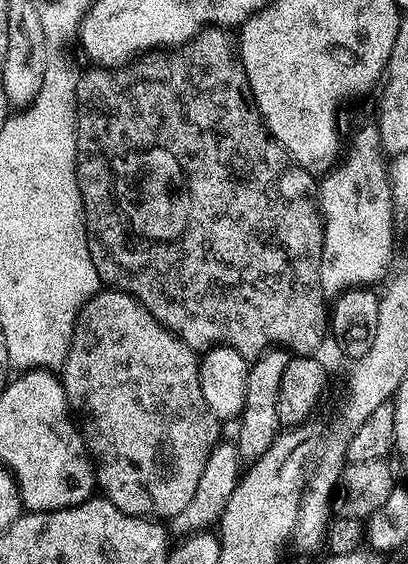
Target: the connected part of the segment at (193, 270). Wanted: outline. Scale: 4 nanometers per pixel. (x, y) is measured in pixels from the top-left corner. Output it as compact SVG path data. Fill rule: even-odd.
M88 69L88 70L92 70L92 71L88 71L88 72L87 72L87 71L86 71L86 70L85 70L85 71L84 71L84 72L83 72L83 74L81 74L81 77L80 77L80 80L79 80L79 81L78 81L78 85L77 85L77 86L76 86L76 134L75 134L75 136L76 136L76 180L77 180L77 181L78 181L78 185L79 185L79 186L80 186L80 196L81 196L81 197L82 197L82 201L83 201L83 202L84 202L84 228L85 228L85 229L87 229L87 231L88 231L88 248L89 248L89 249L90 249L90 253L91 253L91 254L92 254L92 260L93 260L93 261L94 261L94 265L95 265L95 266L96 266L96 272L98 272L98 274L100 274L100 277L101 277L101 280L103 280L103 282L104 282L104 283L105 283L105 284L108 284L108 285L111 285L111 286L112 286L112 287L113 287L113 288L116 288L116 289L119 289L119 290L121 290L121 291L127 291L127 292L128 292L128 294L130 294L130 295L133 295L133 296L134 296L134 297L135 297L135 298L136 298L136 299L139 299L139 300L140 300L140 302L141 302L141 303L143 303L143 304L144 304L144 306L145 306L145 307L147 307L147 308L148 308L148 310L149 310L149 311L151 311L151 312L152 312L152 314L153 314L153 315L155 315L155 316L156 316L156 318L157 318L157 319L159 319L159 321L160 321L160 323L161 323L161 325L163 325L163 327L164 327L164 328L166 328L166 330L167 330L167 331L172 331L172 332L173 332L173 333L174 333L174 334L175 334L175 335L176 335L176 336L178 336L178 338L179 338L179 339L181 339L181 340L182 340L182 341L183 341L183 342L184 342L184 344L185 344L185 345L186 345L186 346L188 346L188 347L191 347L191 348L193 348L193 349L211 349L211 348L213 348L213 347L215 347L215 346L217 346L217 345L219 345L219 346L221 346L221 347L232 347L232 348L233 348L233 349L234 349L234 350L236 350L236 351L237 351L237 352L238 352L238 353L242 353L242 357L243 357L243 358L244 358L244 359L247 359L247 360L249 360L249 361L251 361L251 360L253 360L253 359L257 359L257 357L258 357L258 356L260 356L260 355L263 355L263 354L264 354L264 352L265 352L265 351L267 351L267 350L269 350L269 349L270 349L270 348L273 348L273 347L274 347L274 346L275 346L275 345L281 345L281 346L282 346L282 347L283 347L283 348L286 348L286 349L287 349L287 350L288 350L288 351L289 351L289 352L292 352L292 353L295 353L295 354L296 354L296 355L297 355L297 356L300 356L300 357L312 357L312 356L315 356L315 355L316 355L316 354L317 354L317 352L316 352L316 350L318 350L318 349L319 349L319 347L320 347L320 342L322 342L322 341L323 341L323 339L324 339L324 335L325 335L325 339L326 339L326 332L327 332L327 331L328 331L328 330L329 330L329 327L330 327L330 315L329 315L329 312L328 312L328 311L327 311L327 310L326 310L326 303L325 303L325 307L324 307L324 302L326 302L326 296L325 296L325 294L324 294L324 290L323 290L323 289L322 289L322 285L321 285L321 284L320 284L320 258L321 258L321 257L322 257L322 241L323 241L323 240L324 240L324 227L323 227L323 224L322 224L322 220L321 220L321 217L320 217L320 214L319 214L319 212L318 212L318 203L317 203L317 200L316 200L316 199L315 199L315 198L314 198L314 175L313 175L313 172L311 172L311 171L307 171L307 170L306 170L306 168L305 168L305 167L299 167L299 165L297 165L297 163L296 163L296 162L295 162L295 161L294 161L294 160L293 160L293 159L292 159L292 158L291 158L291 157L290 157L290 156L288 156L288 155L287 155L287 154L286 154L286 153L285 153L285 152L284 152L284 147L283 147L283 146L282 146L282 144L281 144L281 143L277 143L277 142L276 142L276 140L275 140L275 139L273 139L273 138L272 138L272 135L271 135L271 134L270 134L270 132L269 132L269 131L268 131L268 126L266 126L266 125L265 125L265 123L264 123L264 119L263 119L263 117L262 117L262 116L261 116L261 115L259 115L259 116L258 116L258 117L254 117L254 115L252 115L252 113L238 113L238 111L232 111L232 119L228 119L228 125L226 125L226 135L218 135L218 137L208 137L208 139L206 139L206 137L202 137L202 141L194 141L194 143L178 143L178 147L176 147L176 143L172 143L172 135L160 135L160 131L154 131L154 129L156 129L156 125L152 125L152 123L136 123L136 121L134 121L134 119L132 119L132 117L124 117L124 119L120 119L120 70L119 70L119 69ZM122 121L124 121L124 139L122 139L122 143L124 143L124 145L120 145L120 125L122 125Z

